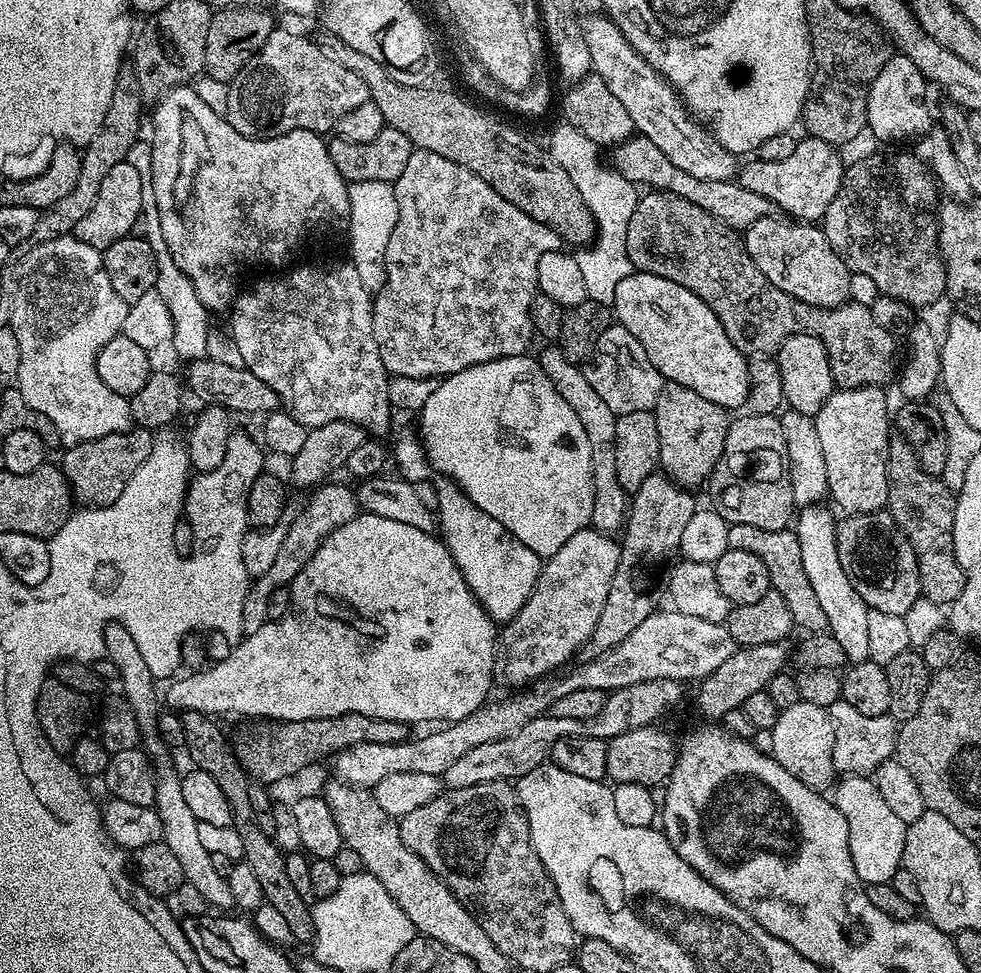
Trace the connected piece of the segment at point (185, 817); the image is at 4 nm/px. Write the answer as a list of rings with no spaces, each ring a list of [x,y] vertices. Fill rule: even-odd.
[[[152,678],[143,679],[126,681],[124,689],[122,689],[122,695],[137,716],[143,749],[155,761],[156,803],[154,807],[158,818],[162,818],[162,830],[164,831],[162,842],[166,846],[170,846],[170,850],[174,850],[174,854],[178,857],[178,862],[182,862],[182,872],[185,881],[201,892],[202,898],[206,898],[209,906],[216,910],[235,909],[236,902],[234,894],[230,892],[228,877],[218,874],[218,870],[214,870],[214,858],[210,854],[210,850],[201,848],[198,843],[198,821],[194,818],[194,813],[191,812],[190,806],[186,806],[186,801],[182,799],[181,773],[179,771],[176,773],[172,769],[170,761],[160,760],[163,758],[164,752],[166,753],[166,746],[160,741],[160,736],[156,733],[156,718],[162,711],[161,705],[156,705],[157,681]]]

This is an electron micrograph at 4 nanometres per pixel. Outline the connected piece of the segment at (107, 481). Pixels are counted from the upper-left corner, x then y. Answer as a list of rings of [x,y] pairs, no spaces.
[[[133,426],[125,432],[106,434],[106,438],[94,438],[65,447],[62,467],[64,477],[72,487],[73,501],[80,506],[113,504],[122,490],[126,490],[126,482],[130,482],[134,470],[151,456],[153,443],[154,436],[149,429]]]

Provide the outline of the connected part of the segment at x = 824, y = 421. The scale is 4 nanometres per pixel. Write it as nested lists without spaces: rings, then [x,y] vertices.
[[[880,386],[840,388],[833,391],[830,398],[826,398],[822,410],[818,410],[818,414],[814,417],[818,430],[818,442],[822,445],[822,458],[826,458],[828,496],[841,508],[841,513],[857,516],[881,511],[887,505],[890,408],[888,412],[888,400],[884,397],[884,392],[885,389]]]

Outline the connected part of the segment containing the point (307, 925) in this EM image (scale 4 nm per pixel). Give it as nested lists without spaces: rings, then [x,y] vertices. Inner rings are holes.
[[[185,711],[180,716],[180,721],[184,727],[184,748],[189,758],[193,760],[191,763],[206,774],[210,774],[214,782],[222,786],[222,794],[226,794],[226,802],[230,802],[233,825],[238,830],[238,834],[242,834],[244,860],[254,870],[258,882],[262,882],[262,894],[265,901],[270,906],[276,907],[286,917],[293,941],[311,941],[314,929],[309,901],[304,900],[302,894],[298,894],[298,890],[294,890],[294,885],[290,883],[290,878],[286,875],[285,853],[281,851],[273,837],[263,832],[254,818],[254,810],[251,809],[249,797],[250,776],[244,765],[240,763],[240,759],[236,757],[233,745],[230,740],[228,744],[223,730],[216,725],[217,721],[207,712]]]

